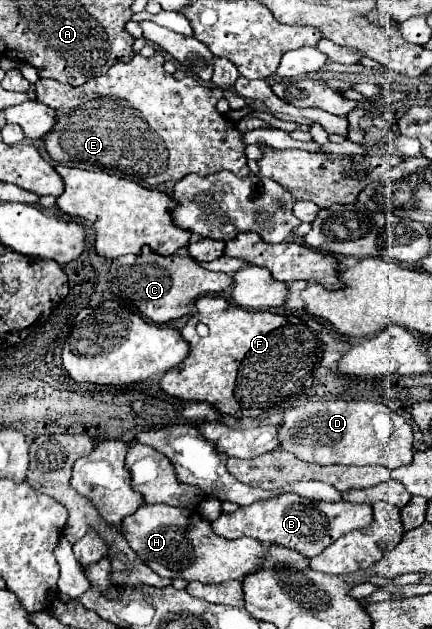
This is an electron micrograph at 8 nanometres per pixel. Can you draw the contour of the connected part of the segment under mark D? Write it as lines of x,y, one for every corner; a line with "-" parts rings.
334,400
334,402
306,402
304,406
286,410
282,426
278,430
280,448
294,456
328,464
356,464
372,466
380,464
388,470
410,464
412,460
412,426
400,414
392,412
384,404
368,400

